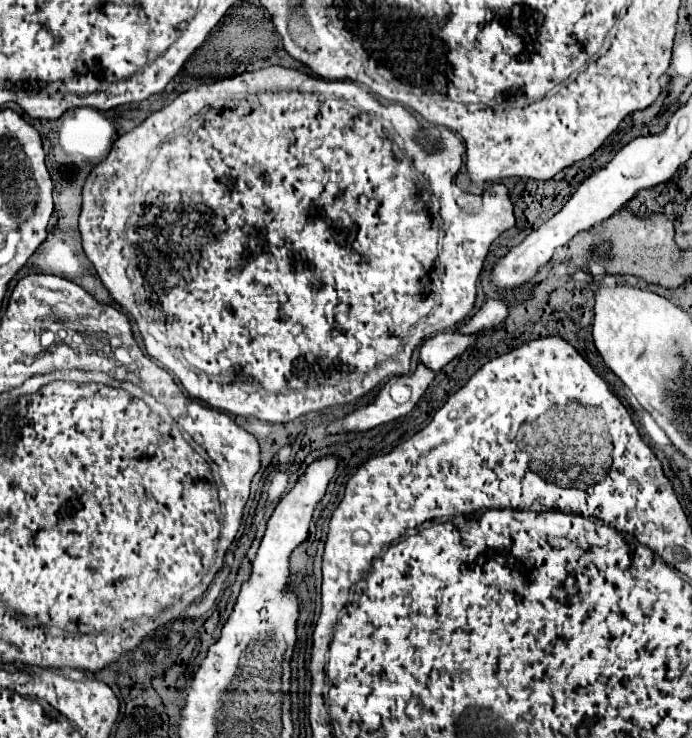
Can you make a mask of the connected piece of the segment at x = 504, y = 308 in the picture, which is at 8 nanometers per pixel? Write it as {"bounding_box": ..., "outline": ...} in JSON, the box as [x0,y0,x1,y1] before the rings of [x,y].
{"bounding_box":[460,299,508,333],"outline":[[[486,299],[486,303],[480,307],[480,311],[464,327],[460,327],[460,333],[476,333],[480,329],[496,327],[506,317],[508,317],[508,301],[506,299]]]}

